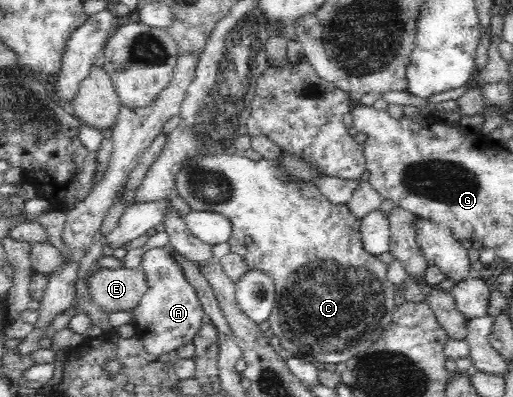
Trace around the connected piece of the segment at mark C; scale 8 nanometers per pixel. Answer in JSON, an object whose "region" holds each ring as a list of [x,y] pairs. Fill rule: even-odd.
{"region":[[[204,152],[199,155],[192,155],[181,164],[180,169],[181,171],[177,171],[174,179],[173,193],[179,195],[181,199],[185,199],[193,211],[210,211],[211,213],[224,215],[229,219],[232,225],[232,232],[228,239],[230,252],[240,255],[251,271],[255,269],[273,279],[276,287],[277,305],[273,308],[273,315],[269,315],[269,323],[273,329],[278,349],[287,349],[294,356],[310,357],[316,361],[323,361],[323,363],[338,364],[346,363],[354,356],[362,355],[369,347],[373,346],[373,343],[377,342],[377,339],[380,339],[380,336],[385,332],[394,316],[394,309],[396,308],[394,304],[394,285],[386,278],[386,264],[365,251],[360,232],[362,222],[353,217],[347,204],[337,205],[331,203],[321,193],[321,190],[316,185],[316,181],[301,181],[296,179],[296,177],[292,177],[292,175],[288,175],[281,162],[264,158],[254,161],[239,152],[232,155],[226,152],[221,152],[220,154]]]}

